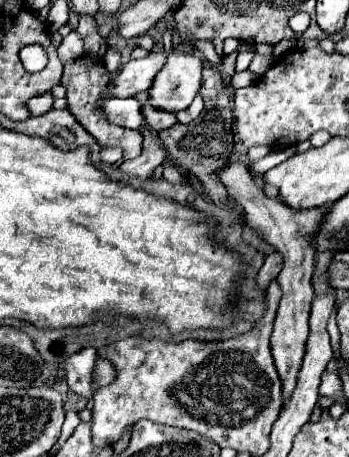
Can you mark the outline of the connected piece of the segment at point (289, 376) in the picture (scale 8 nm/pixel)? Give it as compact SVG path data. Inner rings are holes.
M233 164L229 168L219 170L219 178L225 184L227 192L243 208L245 224L253 228L269 246L273 246L283 254L283 270L277 276L283 290L283 298L277 308L277 318L271 334L271 354L275 360L277 374L283 382L283 400L287 402L289 396L293 394L293 388L297 386L297 374L305 356L305 344L309 336L309 310L313 302L311 274L315 266L313 232L317 232L317 228L321 226L321 220L325 218L325 212L329 212L329 206L309 210L289 208L279 198L269 198L263 192L263 188L259 188L259 184L251 178L251 174L243 164Z

